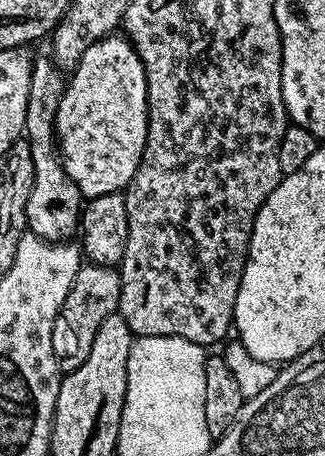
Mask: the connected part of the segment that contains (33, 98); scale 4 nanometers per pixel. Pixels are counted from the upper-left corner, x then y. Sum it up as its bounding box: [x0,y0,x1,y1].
[24,58,84,243]

